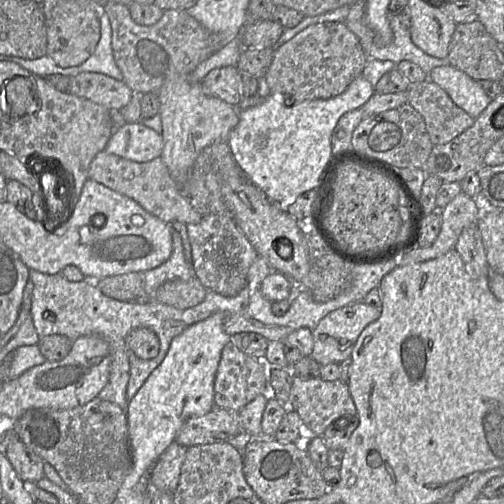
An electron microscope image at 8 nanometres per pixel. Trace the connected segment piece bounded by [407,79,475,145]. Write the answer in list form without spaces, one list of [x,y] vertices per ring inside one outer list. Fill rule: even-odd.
[[[430,79],[410,83],[407,92],[408,103],[422,115],[433,145],[451,141],[474,123],[475,119],[458,107],[450,96]]]

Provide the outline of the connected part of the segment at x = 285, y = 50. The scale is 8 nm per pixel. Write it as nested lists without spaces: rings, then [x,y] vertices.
[[[345,22],[317,23],[309,25],[274,51],[264,77],[270,94],[284,95],[285,106],[291,106],[294,102],[329,99],[341,94],[362,74],[368,59],[359,38]]]

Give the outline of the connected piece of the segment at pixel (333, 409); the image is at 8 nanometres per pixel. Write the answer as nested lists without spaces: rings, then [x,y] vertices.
[[[294,376],[287,405],[287,411],[296,411],[302,420],[305,432],[303,440],[310,437],[322,437],[326,428],[335,420],[343,416],[357,415],[357,408],[350,394],[348,383],[340,379],[325,381],[319,377],[303,380]]]

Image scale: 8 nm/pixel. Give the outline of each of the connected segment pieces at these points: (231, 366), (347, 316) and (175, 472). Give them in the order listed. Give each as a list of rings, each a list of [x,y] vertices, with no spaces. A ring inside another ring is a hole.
[[[229,341],[222,349],[220,361],[214,379],[214,406],[239,412],[258,395],[272,398],[273,388],[269,383],[271,364],[266,357],[255,358],[241,352]]]
[[[356,302],[328,313],[312,330],[314,345],[310,357],[321,366],[330,363],[340,364],[346,358],[351,357],[359,335],[367,325],[380,317],[381,311],[382,308],[367,305],[364,302]]]
[[[174,441],[153,467],[150,474],[151,485],[162,492],[174,494],[179,484],[187,449]]]

